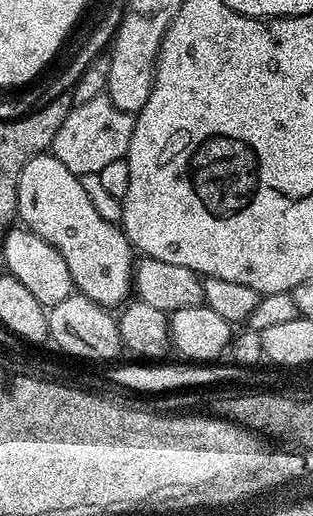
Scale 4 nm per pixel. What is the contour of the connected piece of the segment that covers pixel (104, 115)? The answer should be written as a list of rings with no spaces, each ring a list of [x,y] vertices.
[[[101,95],[69,110],[63,125],[55,134],[50,151],[53,157],[77,177],[98,173],[112,161],[128,155],[133,131],[134,115],[115,108],[106,95]]]

